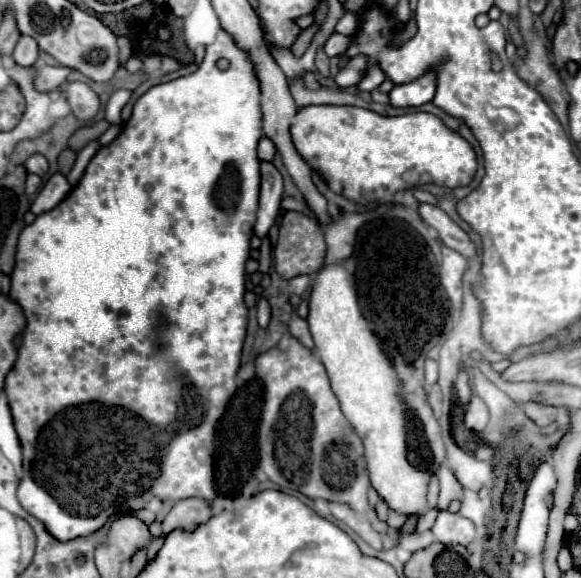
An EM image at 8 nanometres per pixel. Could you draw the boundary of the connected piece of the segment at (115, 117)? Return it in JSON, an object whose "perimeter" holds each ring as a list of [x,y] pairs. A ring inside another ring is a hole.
{"perimeter":[[[117,90],[115,94],[111,95],[107,106],[105,106],[105,120],[113,125],[120,125],[123,120],[121,120],[121,110],[123,106],[129,102],[131,98],[131,90]]]}

